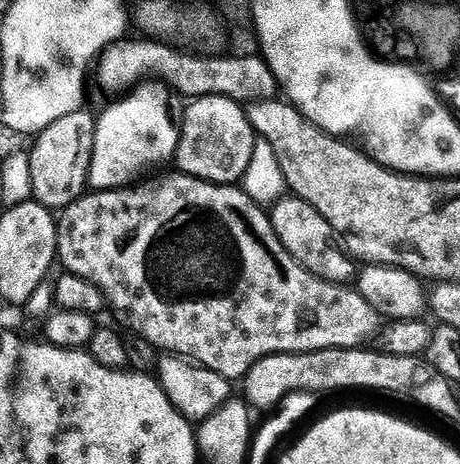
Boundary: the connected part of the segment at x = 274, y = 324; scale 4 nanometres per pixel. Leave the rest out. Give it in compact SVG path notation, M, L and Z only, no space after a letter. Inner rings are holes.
M180 172L165 174L162 178L150 177L140 184L130 185L119 190L98 190L86 193L75 204L60 211L57 218L57 262L65 265L64 269L70 274L79 276L90 282L105 298L108 309L122 322L120 325L126 331L138 334L149 346L157 350L165 350L166 355L184 358L196 365L206 366L211 372L230 380L244 379L245 373L259 360L276 354L310 354L316 350L351 350L366 345L369 337L378 333L383 319L381 315L363 300L356 288L349 284L325 282L316 278L307 268L303 268L283 248L279 236L273 227L273 219L256 202L248 197L245 191L236 185L217 185L192 178Z

